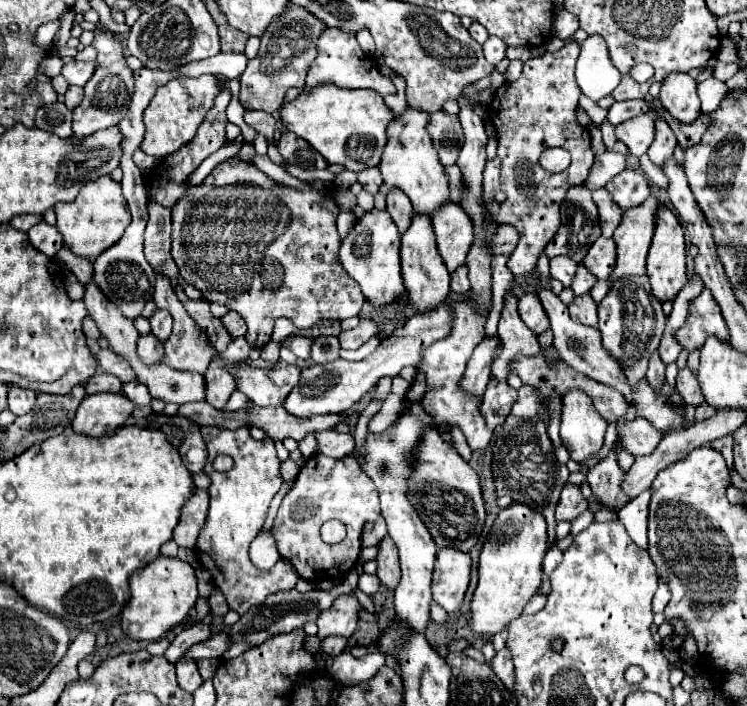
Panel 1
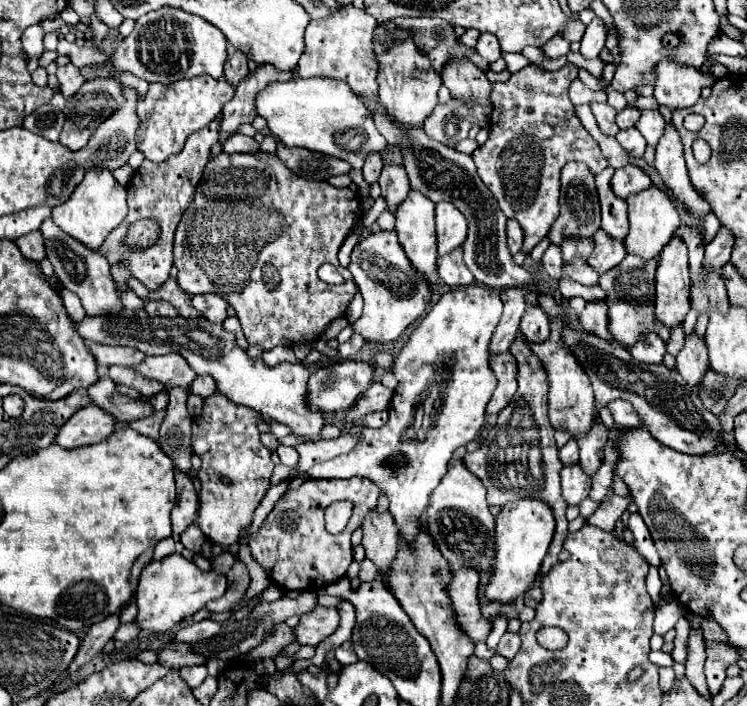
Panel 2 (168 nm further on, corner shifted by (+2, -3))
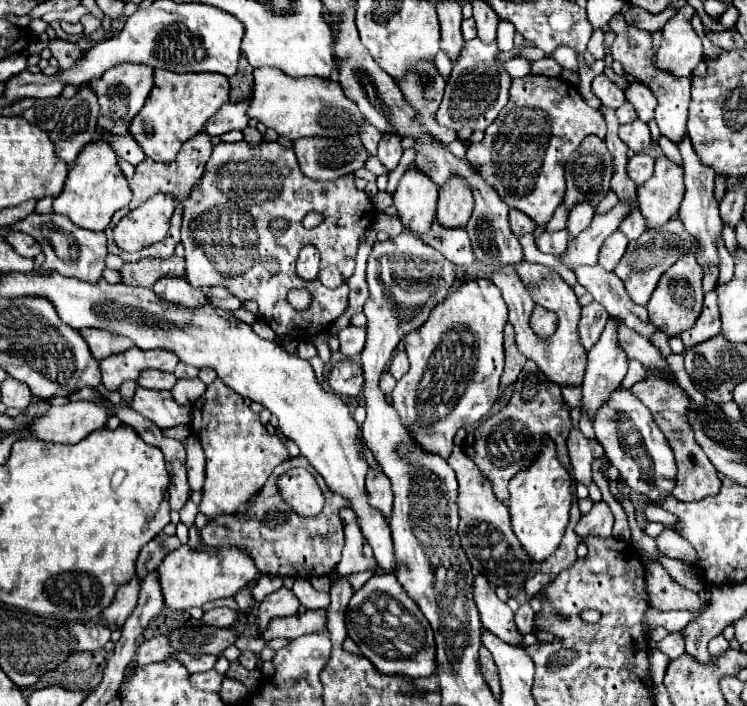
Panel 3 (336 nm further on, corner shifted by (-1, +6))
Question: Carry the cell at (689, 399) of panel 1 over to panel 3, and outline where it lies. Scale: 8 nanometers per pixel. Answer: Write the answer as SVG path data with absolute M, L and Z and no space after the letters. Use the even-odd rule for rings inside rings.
M710 291L704 297L704 307L696 323L680 337L684 341L684 349L688 351L688 347L696 347L696 343L704 343L704 339L710 339L718 333L720 333L720 311L716 305L716 291Z

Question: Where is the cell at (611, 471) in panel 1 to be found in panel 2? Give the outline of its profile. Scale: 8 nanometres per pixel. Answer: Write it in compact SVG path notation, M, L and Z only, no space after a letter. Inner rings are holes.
M597 416L593 420L591 428L583 434L583 438L577 438L577 444L579 444L579 464L581 464L581 468L585 468L585 472L589 472L589 476L593 476L597 472L597 468L601 466L597 450L605 446L607 436L609 436L609 428Z

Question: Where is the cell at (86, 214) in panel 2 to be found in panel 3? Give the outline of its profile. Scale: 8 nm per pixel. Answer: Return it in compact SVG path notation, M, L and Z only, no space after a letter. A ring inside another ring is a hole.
M92 141L78 155L74 167L68 173L64 191L54 199L54 213L66 215L74 225L88 231L104 231L112 215L132 199L126 177L122 175L116 153L104 141Z

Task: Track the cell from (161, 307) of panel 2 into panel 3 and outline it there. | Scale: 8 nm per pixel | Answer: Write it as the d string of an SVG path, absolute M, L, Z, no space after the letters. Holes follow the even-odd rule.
M180 277L158 279L158 283L154 285L154 293L164 301L178 303L182 307L202 307L206 303L204 291L190 287L188 281Z

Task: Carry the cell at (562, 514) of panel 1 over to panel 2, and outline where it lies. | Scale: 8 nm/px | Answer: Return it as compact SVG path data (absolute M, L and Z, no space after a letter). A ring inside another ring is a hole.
M579 464L563 466L561 484L563 484L563 498L567 500L569 506L581 504L581 500L585 500L591 490L591 478L589 478L589 474L583 472L583 468Z

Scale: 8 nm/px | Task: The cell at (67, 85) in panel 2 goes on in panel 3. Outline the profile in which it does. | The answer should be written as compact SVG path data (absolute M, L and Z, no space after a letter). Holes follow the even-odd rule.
M58 37L50 41L50 49L52 49L52 55L58 59L60 69L70 69L72 65L76 65L76 59L84 53L84 49L78 47L76 43L68 39L58 39Z

